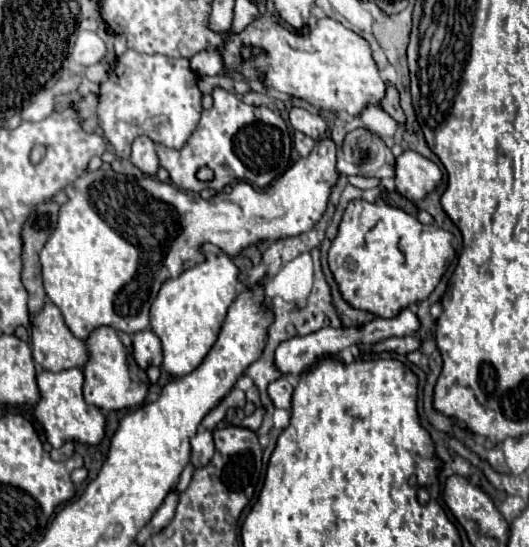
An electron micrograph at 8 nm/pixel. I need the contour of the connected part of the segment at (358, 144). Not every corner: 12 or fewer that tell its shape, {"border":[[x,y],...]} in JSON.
{"border":[[367,128],[347,134],[345,176],[393,176],[395,158]]}

